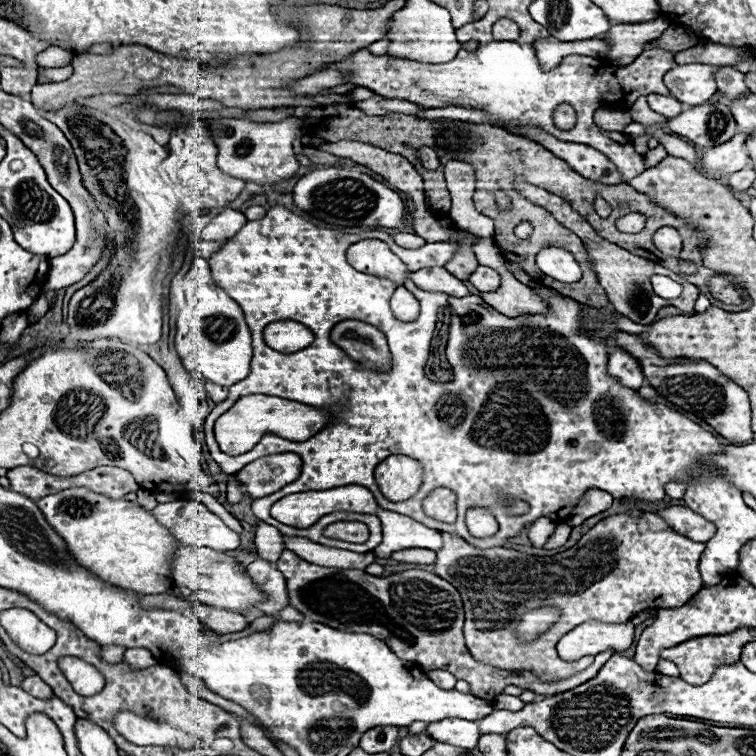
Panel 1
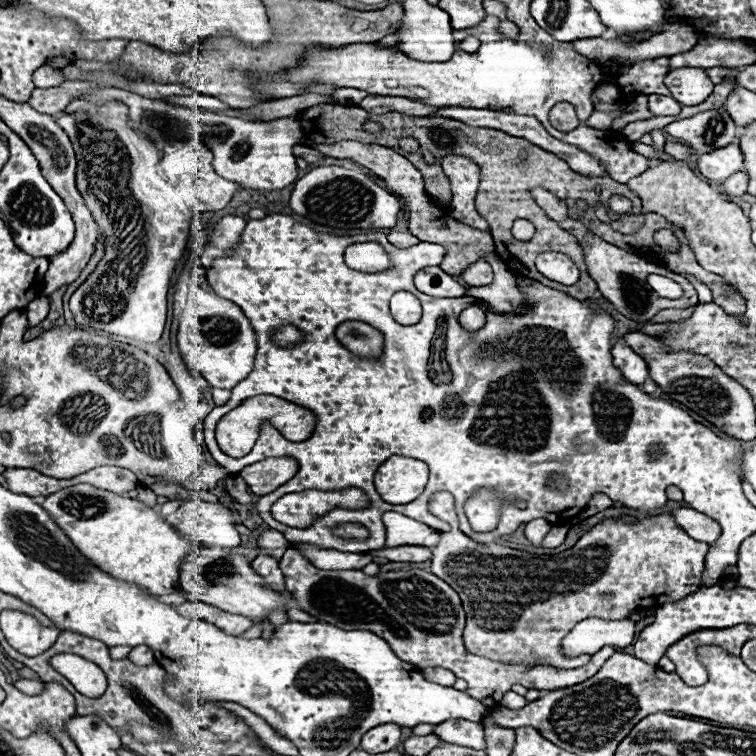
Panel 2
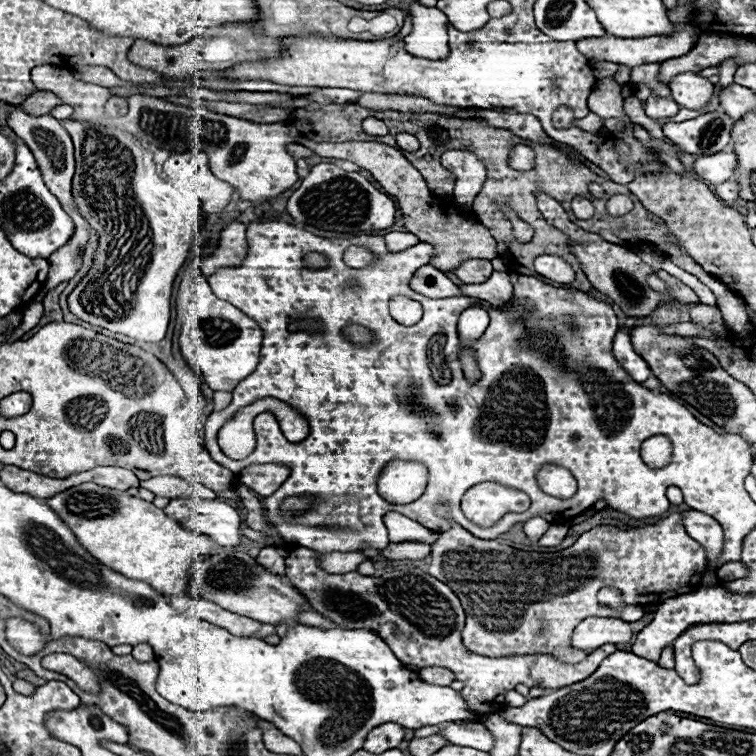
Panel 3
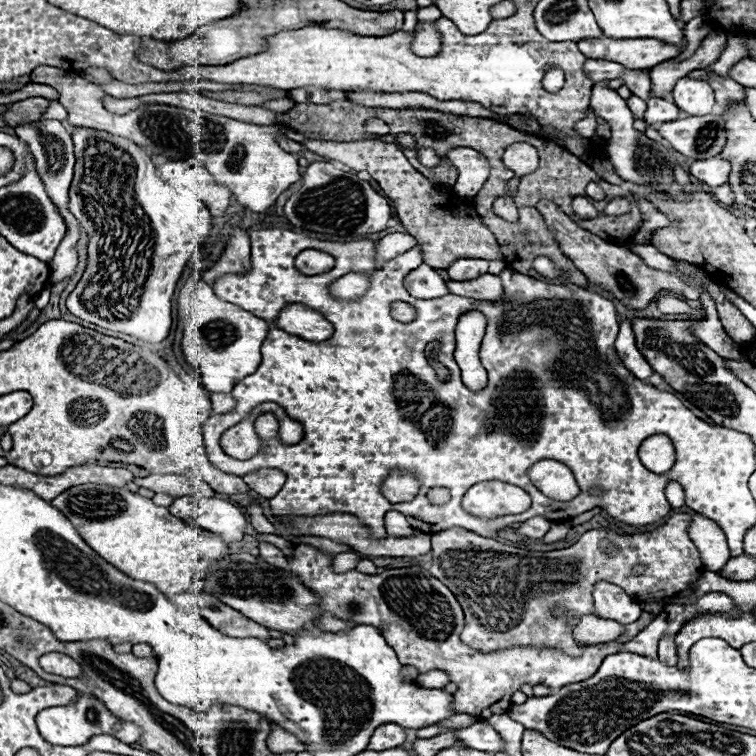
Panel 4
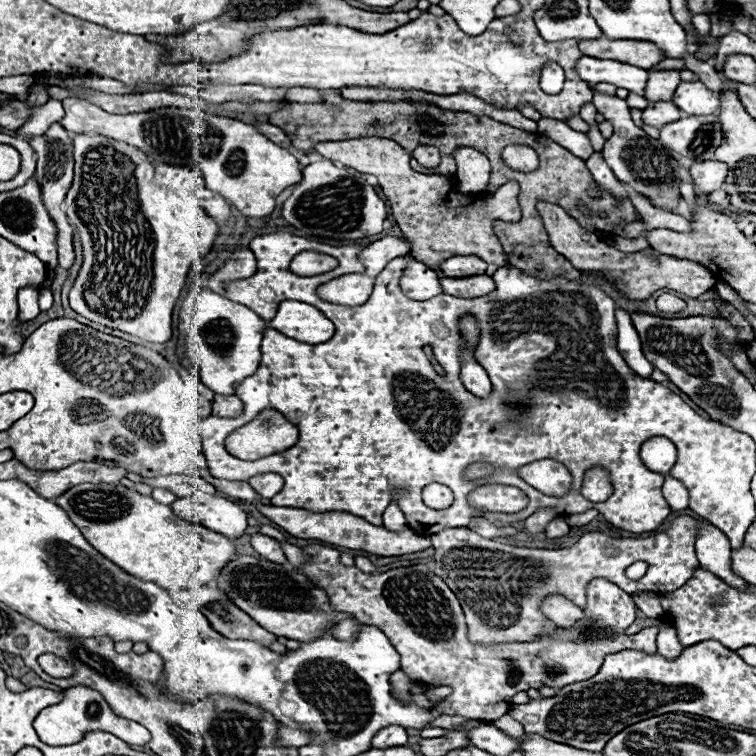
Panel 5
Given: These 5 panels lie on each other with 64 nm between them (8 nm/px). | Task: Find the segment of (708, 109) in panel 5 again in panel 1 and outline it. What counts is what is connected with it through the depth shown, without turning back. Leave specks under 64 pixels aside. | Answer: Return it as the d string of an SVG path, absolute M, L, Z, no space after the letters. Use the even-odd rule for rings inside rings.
M710 64L674 66L664 74L664 84L682 104L698 106L716 94L716 70L720 68Z

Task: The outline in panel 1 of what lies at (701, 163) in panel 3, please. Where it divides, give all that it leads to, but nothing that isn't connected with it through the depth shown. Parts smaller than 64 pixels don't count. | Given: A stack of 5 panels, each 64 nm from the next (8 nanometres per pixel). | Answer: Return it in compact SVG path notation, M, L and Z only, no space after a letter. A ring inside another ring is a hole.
M738 132L736 136L732 136L732 140L706 148L702 168L714 178L728 176L732 172L740 172L742 168L746 168L752 162L746 150L748 136L750 132Z

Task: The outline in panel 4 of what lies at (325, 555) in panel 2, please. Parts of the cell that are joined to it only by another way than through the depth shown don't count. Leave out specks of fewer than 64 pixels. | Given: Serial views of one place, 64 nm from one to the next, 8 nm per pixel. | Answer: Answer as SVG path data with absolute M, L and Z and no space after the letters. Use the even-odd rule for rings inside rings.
M342 552L342 554L336 554L334 556L334 562L332 562L332 568L334 572L346 572L346 570L354 570L360 562L360 554L358 552Z

